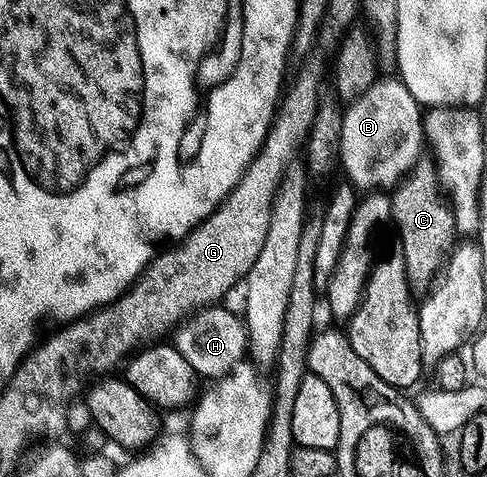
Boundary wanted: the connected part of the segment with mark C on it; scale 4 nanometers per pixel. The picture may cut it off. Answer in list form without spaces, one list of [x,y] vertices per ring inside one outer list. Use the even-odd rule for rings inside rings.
[[[427,157],[417,160],[411,172],[399,180],[390,196],[391,223],[399,230],[397,243],[403,248],[409,285],[412,292],[426,293],[435,286],[448,255],[457,243],[455,214],[451,212],[450,202],[439,186],[439,174],[434,162]]]

